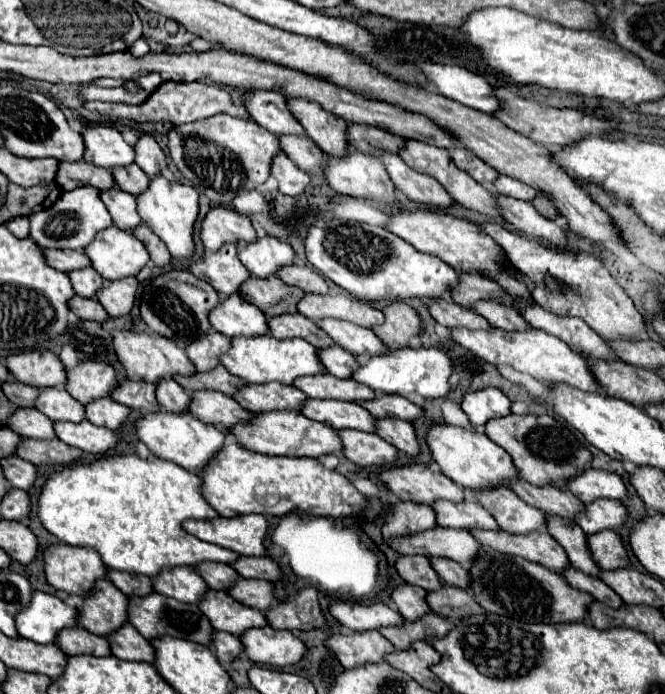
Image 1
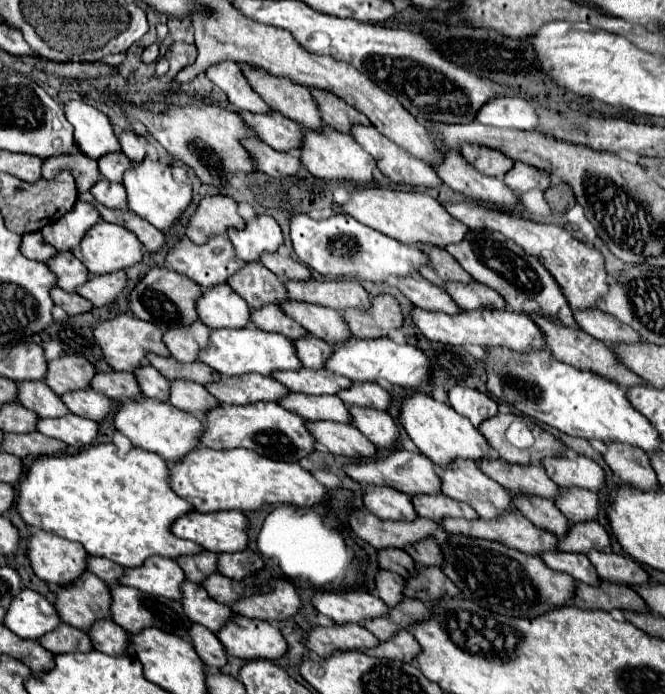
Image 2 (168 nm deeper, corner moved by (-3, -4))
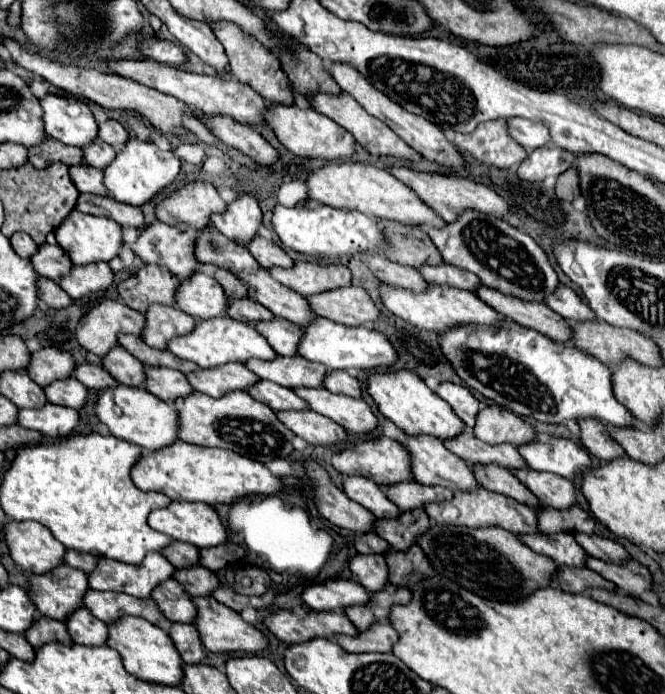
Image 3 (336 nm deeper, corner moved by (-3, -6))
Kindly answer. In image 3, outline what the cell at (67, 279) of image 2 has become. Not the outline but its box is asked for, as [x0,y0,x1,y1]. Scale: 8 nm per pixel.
[31,243,73,281]

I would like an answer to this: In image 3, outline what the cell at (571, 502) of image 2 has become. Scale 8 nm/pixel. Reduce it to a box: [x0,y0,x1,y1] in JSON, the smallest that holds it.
[511,467,575,509]

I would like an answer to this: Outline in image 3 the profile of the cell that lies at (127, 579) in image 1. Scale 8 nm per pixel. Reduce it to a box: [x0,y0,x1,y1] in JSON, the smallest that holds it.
[65,549,97,573]

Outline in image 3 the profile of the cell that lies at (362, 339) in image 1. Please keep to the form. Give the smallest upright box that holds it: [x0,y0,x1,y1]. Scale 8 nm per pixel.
[195,225,317,327]

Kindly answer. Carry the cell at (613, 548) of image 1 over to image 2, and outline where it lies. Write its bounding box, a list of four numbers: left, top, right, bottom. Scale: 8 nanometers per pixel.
[559,521,611,555]

